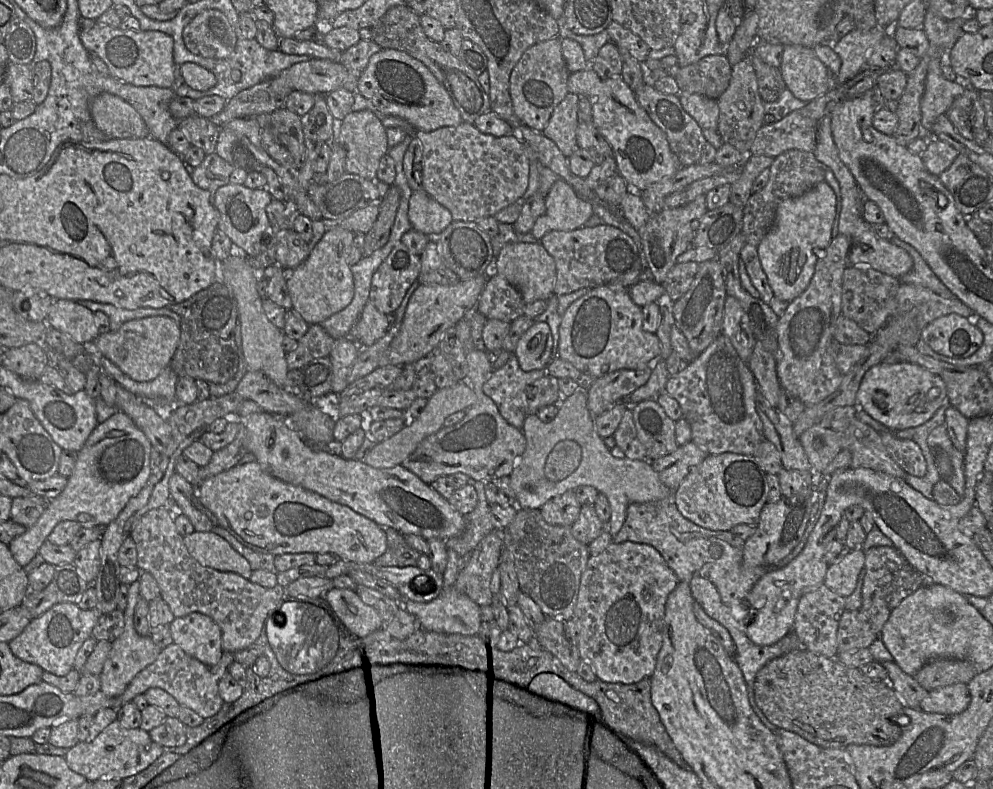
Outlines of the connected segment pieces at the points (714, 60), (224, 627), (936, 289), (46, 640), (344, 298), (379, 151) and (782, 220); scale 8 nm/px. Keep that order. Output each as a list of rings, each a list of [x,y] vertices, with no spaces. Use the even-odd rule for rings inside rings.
[[[710,55],[676,68],[672,75],[681,94],[700,94],[717,100],[729,86],[731,69],[726,55]]]
[[[161,506],[139,517],[129,536],[137,549],[136,567],[149,572],[156,580],[160,596],[174,617],[192,612],[209,616],[222,632],[222,650],[234,653],[253,644],[260,636],[267,619],[286,596],[286,588],[277,584],[265,588],[233,572],[222,572],[201,565],[187,551],[183,536],[174,523],[170,508]]]
[[[896,236],[892,237],[889,241],[906,250],[913,259],[913,267],[911,271],[898,278],[901,283],[910,283],[923,286],[943,298],[951,299],[956,297],[933,273],[915,248],[900,240]]]
[[[58,603],[31,620],[23,632],[8,644],[11,652],[21,660],[35,664],[56,676],[64,676],[74,668],[76,654],[102,613],[96,608],[80,609],[76,603]]]
[[[339,225],[328,227],[303,263],[294,269],[284,270],[292,309],[309,325],[322,323],[333,314],[343,310],[352,301],[354,282],[347,257],[354,237],[355,233]]]
[[[370,110],[351,111],[339,122],[334,121],[334,140],[338,140],[347,150],[346,173],[357,174],[368,180],[377,180],[380,159],[388,153],[386,128]]]
[[[823,181],[803,195],[786,199],[778,205],[771,227],[757,246],[762,268],[775,298],[790,303],[808,287],[817,261],[839,235],[836,204],[835,192]]]

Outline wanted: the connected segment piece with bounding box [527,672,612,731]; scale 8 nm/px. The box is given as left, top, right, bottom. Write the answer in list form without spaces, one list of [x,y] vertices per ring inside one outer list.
[[[544,672],[536,675],[527,689],[538,696],[572,707],[588,716],[590,718],[589,722],[601,722],[604,728],[612,731],[604,722],[600,705],[554,673]]]

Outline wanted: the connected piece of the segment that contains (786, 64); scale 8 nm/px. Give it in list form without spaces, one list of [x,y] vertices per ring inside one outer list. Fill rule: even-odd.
[[[794,44],[786,45],[783,52],[780,71],[782,78],[786,84],[786,88],[788,88],[796,98],[802,101],[811,102],[819,96],[825,94],[828,90],[833,89],[836,85],[839,85],[835,81],[835,75],[833,79],[833,74],[831,74],[829,69],[816,56],[814,48],[808,48]]]

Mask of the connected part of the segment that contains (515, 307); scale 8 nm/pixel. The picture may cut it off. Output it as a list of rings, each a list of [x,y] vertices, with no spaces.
[[[496,274],[487,279],[474,309],[487,320],[511,323],[523,315],[525,306],[520,292]]]

